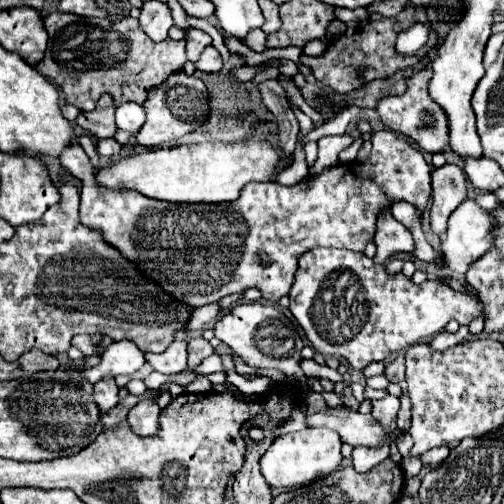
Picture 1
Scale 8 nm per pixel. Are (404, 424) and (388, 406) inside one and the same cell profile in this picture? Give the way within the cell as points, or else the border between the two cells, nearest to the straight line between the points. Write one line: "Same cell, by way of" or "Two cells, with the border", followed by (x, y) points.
Two cells, with the border (397, 430), (397, 418), (401, 406), (399, 398)

